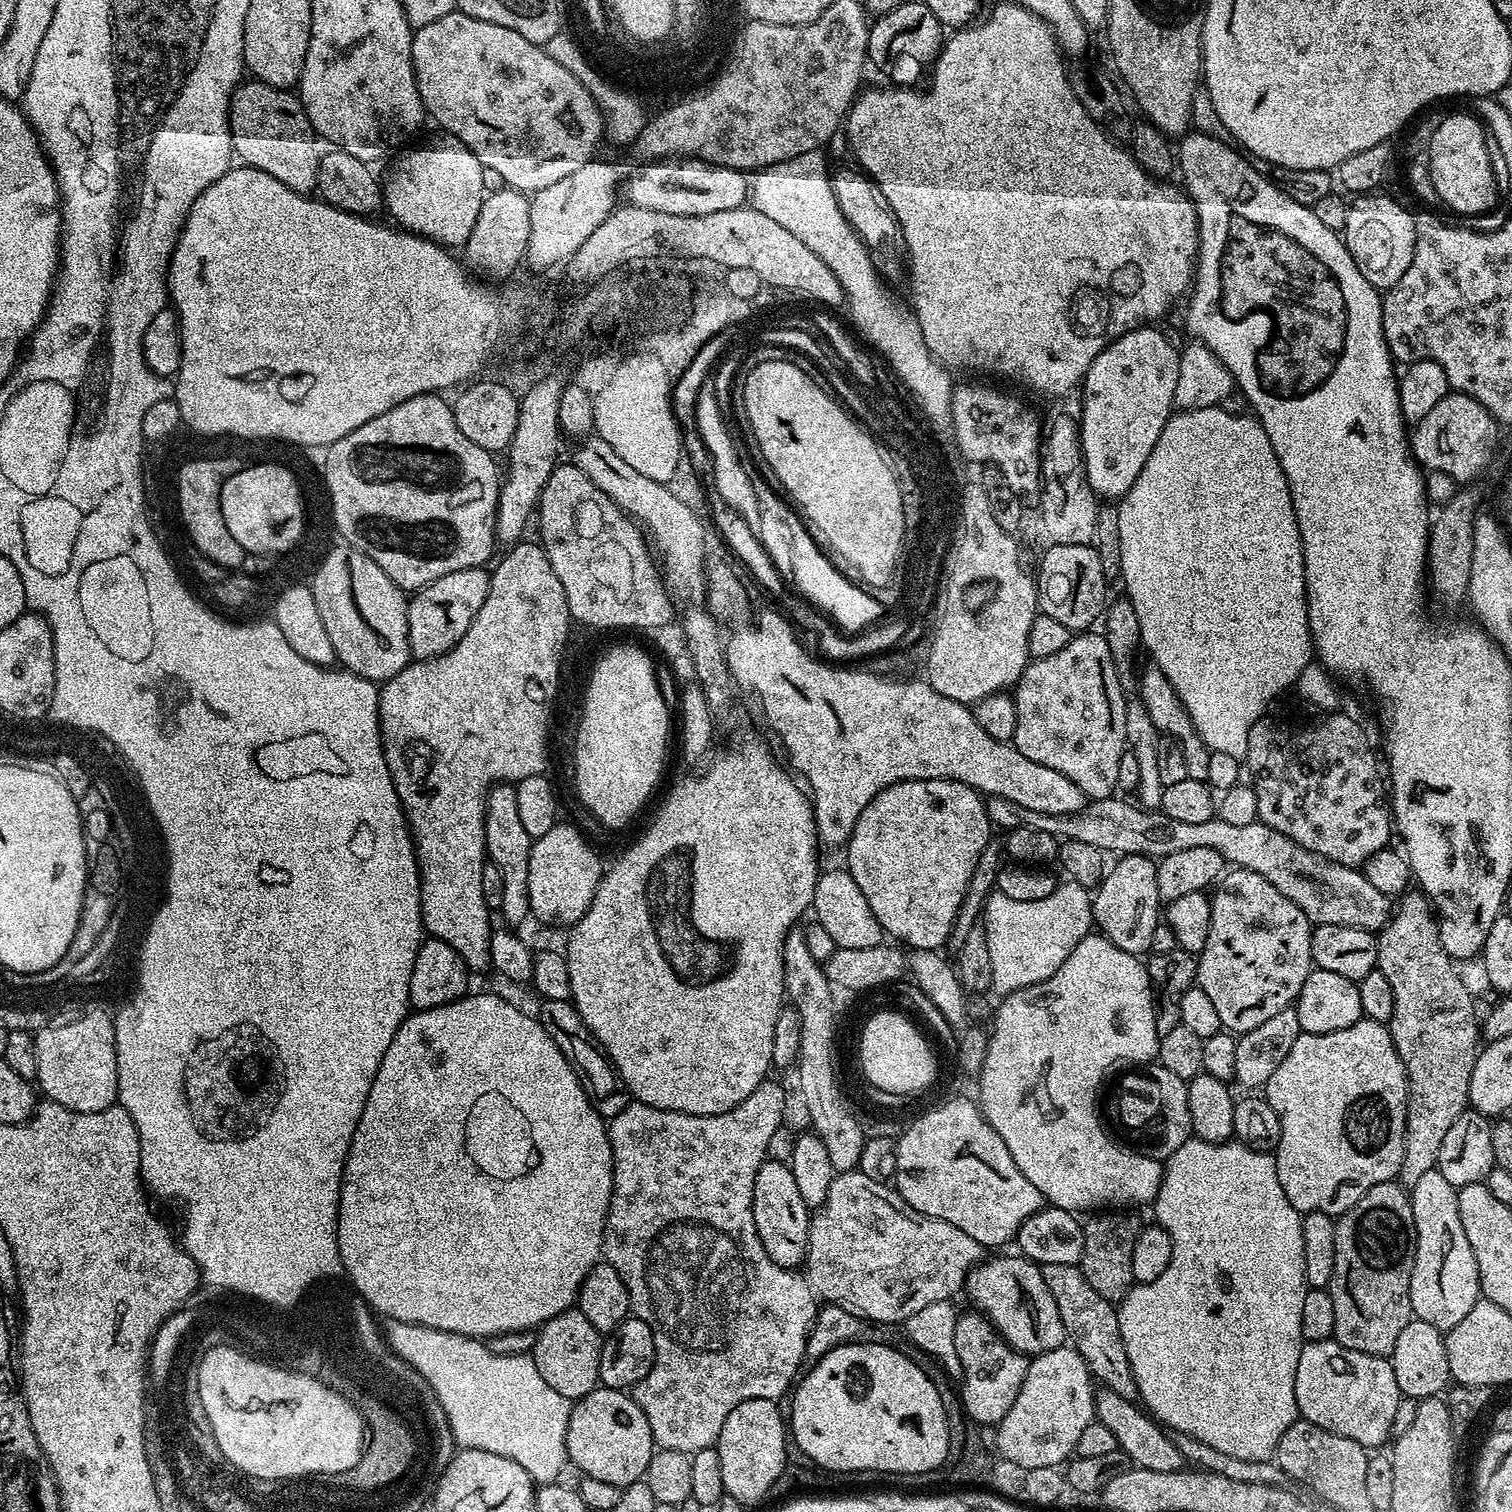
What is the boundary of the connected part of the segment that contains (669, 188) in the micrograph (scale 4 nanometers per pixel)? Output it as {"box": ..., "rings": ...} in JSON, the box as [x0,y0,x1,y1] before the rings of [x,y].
{"box":[626,158,750,216],"rings":[[[665,158],[645,163],[643,167],[629,182],[626,200],[646,210],[679,216],[701,216],[714,214],[718,210],[745,207],[750,196],[749,177],[738,168],[708,164],[695,158]]]}

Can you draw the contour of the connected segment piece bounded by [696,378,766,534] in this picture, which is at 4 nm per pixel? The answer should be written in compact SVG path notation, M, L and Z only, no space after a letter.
M710 378L706 382L702 382L702 390L698 390L696 425L698 434L702 434L702 442L706 442L706 450L712 459L710 479L712 479L713 486L716 487L717 494L724 499L723 507L737 512L746 522L746 526L750 526L752 532L763 533L766 516L760 510L760 503L754 494L754 486L750 486L750 478L746 478L746 470L740 461L740 449L734 446L734 442L730 438L730 430L718 410L715 379Z

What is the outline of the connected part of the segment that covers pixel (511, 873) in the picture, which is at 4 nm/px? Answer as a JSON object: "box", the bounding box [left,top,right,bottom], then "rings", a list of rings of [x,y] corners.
{"box":[484,783,534,925],"rings":[[[511,783],[494,784],[488,791],[486,814],[484,816],[484,850],[487,859],[502,873],[503,897],[499,915],[504,915],[505,925],[520,924],[529,919],[530,890],[528,875],[530,874],[530,850],[534,837],[526,834],[518,815],[518,794]]]}

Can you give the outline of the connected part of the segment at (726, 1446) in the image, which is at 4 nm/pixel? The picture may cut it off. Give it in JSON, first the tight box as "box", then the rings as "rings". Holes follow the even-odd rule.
{"box":[714,1398,790,1506],"rings":[[[754,1398],[734,1406],[734,1410],[726,1414],[722,1434],[716,1439],[714,1447],[722,1470],[724,1494],[738,1498],[742,1505],[751,1506],[763,1501],[770,1486],[778,1481],[778,1476],[789,1463],[790,1440],[786,1435],[786,1416],[780,1413],[780,1406],[777,1401],[766,1398]],[[740,1463],[749,1464],[752,1468],[743,1468]]]}

